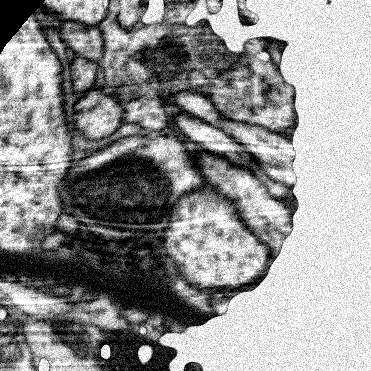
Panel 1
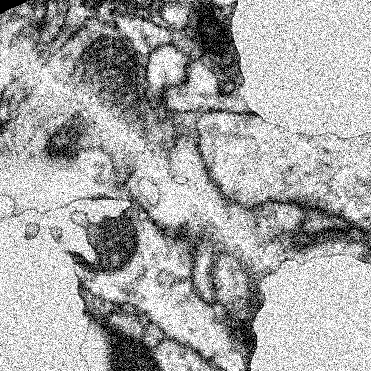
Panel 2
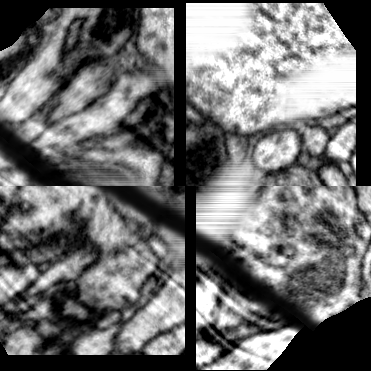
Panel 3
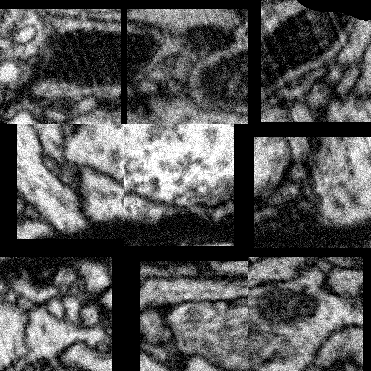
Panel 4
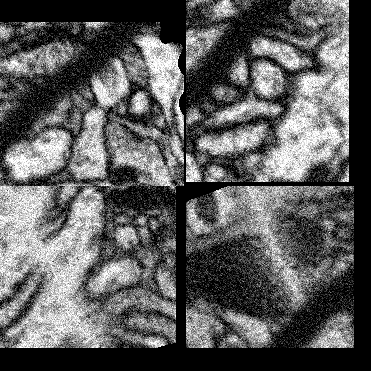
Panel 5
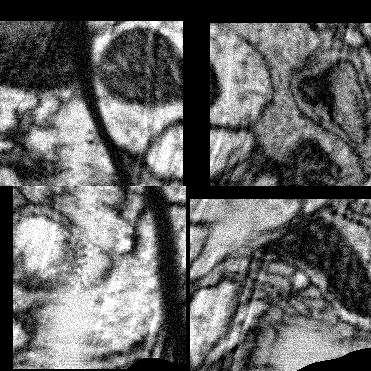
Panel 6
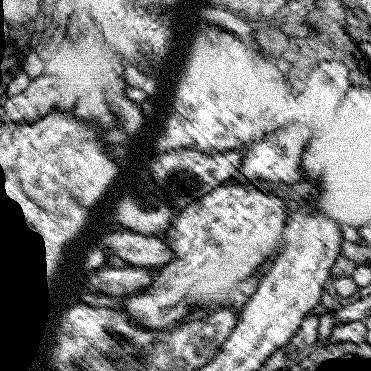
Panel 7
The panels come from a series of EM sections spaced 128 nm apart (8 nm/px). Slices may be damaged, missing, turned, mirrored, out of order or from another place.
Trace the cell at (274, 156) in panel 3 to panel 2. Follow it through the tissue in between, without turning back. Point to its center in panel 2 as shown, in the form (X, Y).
(273, 218)

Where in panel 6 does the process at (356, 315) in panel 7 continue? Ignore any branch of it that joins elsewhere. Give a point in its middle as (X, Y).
(245, 320)

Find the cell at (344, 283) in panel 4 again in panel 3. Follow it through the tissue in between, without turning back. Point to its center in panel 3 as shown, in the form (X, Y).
(350, 134)

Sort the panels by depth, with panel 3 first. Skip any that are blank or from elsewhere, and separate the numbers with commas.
3, 1, 4, 7, 5, 6, 2

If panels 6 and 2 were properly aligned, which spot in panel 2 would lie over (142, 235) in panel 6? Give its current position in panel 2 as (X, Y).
(269, 204)

